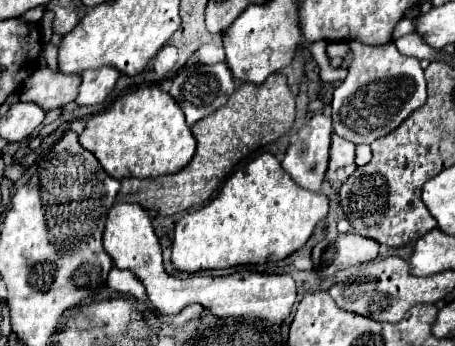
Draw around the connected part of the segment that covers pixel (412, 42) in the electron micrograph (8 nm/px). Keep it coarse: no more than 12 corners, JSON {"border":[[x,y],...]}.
{"border":[[416,34],[398,38],[404,56],[438,60],[438,50],[426,46]]}

